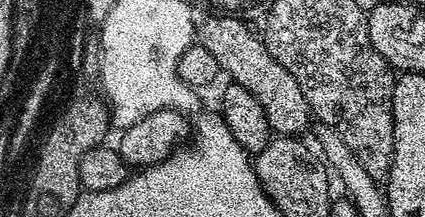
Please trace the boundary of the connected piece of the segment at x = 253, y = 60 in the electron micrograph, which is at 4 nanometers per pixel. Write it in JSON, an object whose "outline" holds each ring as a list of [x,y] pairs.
{"outline":[[[240,17],[237,18],[209,18],[205,27],[200,27],[199,42],[207,47],[211,55],[215,56],[220,69],[232,81],[238,82],[259,104],[263,104],[263,112],[267,112],[269,129],[277,136],[301,136],[310,129],[311,113],[304,99],[302,89],[294,76],[271,56],[262,39],[252,34],[249,27]]]}

